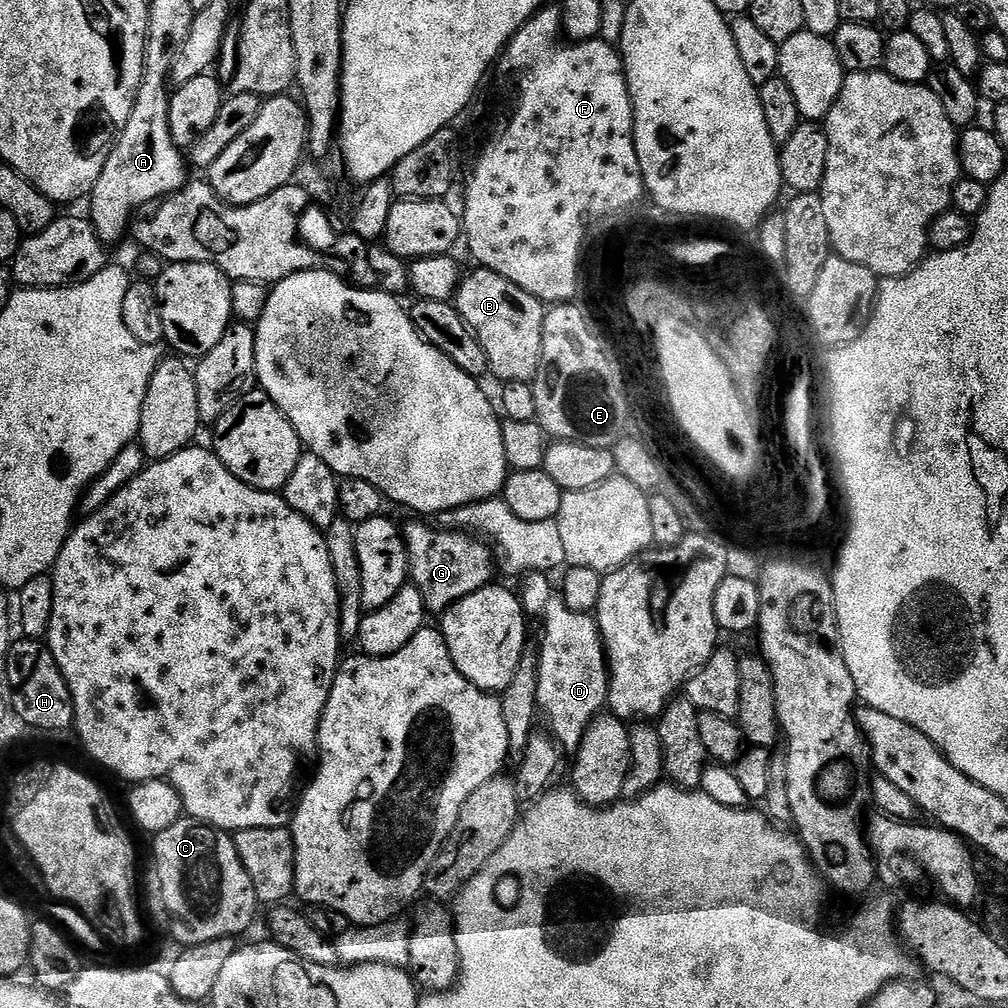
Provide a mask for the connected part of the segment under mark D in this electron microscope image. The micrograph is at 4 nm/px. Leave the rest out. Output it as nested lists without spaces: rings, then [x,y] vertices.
[[[543,572],[525,575],[524,589],[519,589],[518,595],[525,613],[529,617],[537,616],[544,627],[544,637],[538,647],[539,711],[548,719],[547,727],[561,749],[575,750],[580,747],[588,727],[607,709],[608,654],[595,615],[570,610],[560,596],[559,587],[548,580],[551,579]]]

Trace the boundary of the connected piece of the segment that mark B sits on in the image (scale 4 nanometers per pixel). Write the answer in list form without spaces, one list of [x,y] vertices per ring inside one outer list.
[[[473,267],[473,272],[463,277],[454,295],[460,316],[468,323],[486,350],[488,371],[500,382],[530,382],[536,376],[542,354],[542,326],[546,305],[544,301],[526,294],[514,282],[494,274],[494,270]]]

